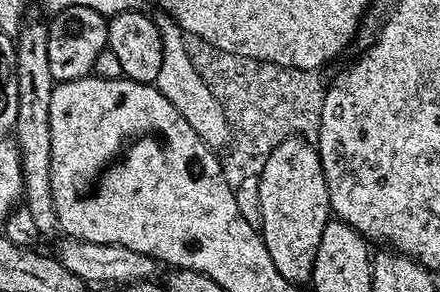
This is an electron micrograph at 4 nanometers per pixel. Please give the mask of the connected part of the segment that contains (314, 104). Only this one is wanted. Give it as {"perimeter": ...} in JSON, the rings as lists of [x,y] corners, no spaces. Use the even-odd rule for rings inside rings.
{"perimeter":[[[185,33],[183,44],[199,76],[218,98],[232,129],[237,133],[237,150],[230,149],[221,163],[221,171],[229,186],[240,188],[248,178],[260,178],[267,164],[267,156],[271,156],[273,149],[285,138],[305,132],[301,130],[316,131],[321,122],[326,91],[323,82],[321,86],[322,75],[318,71],[260,62],[255,60],[255,56],[241,56],[239,52],[231,52],[229,47],[223,48],[217,42],[208,43],[194,34]]]}

